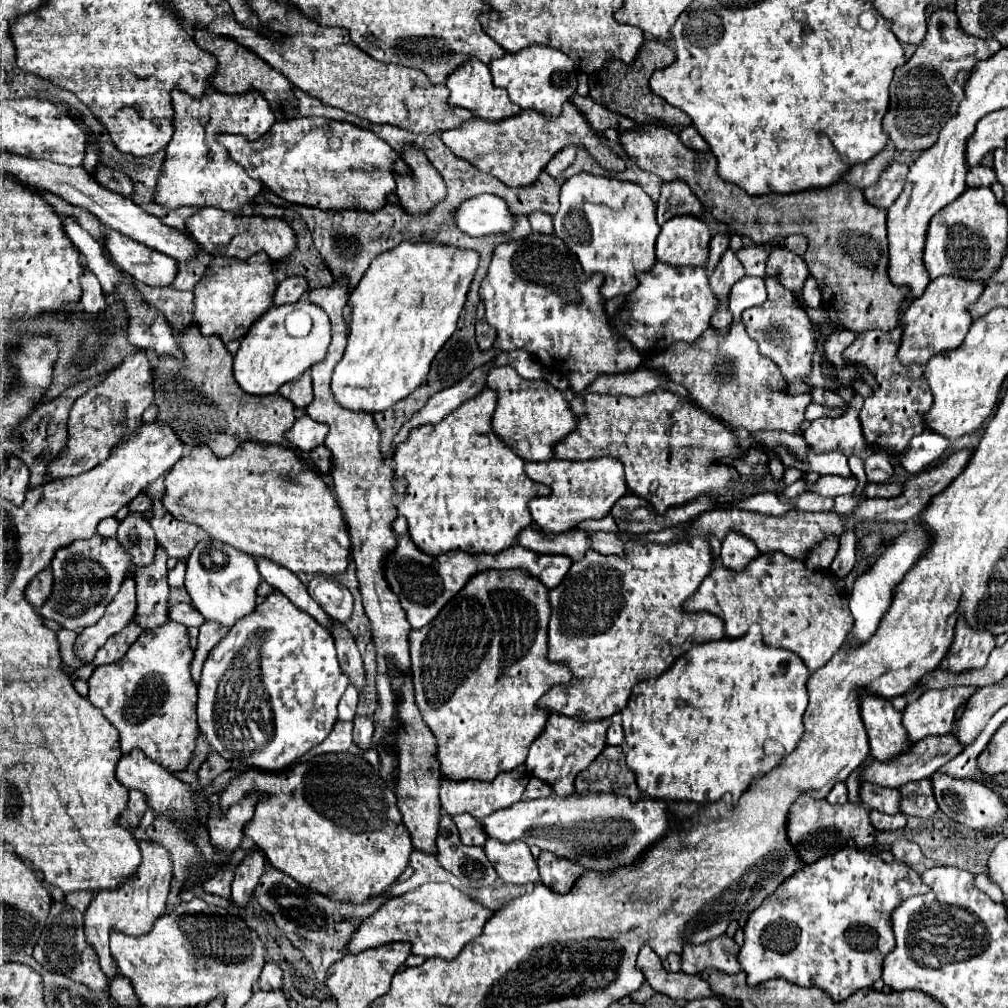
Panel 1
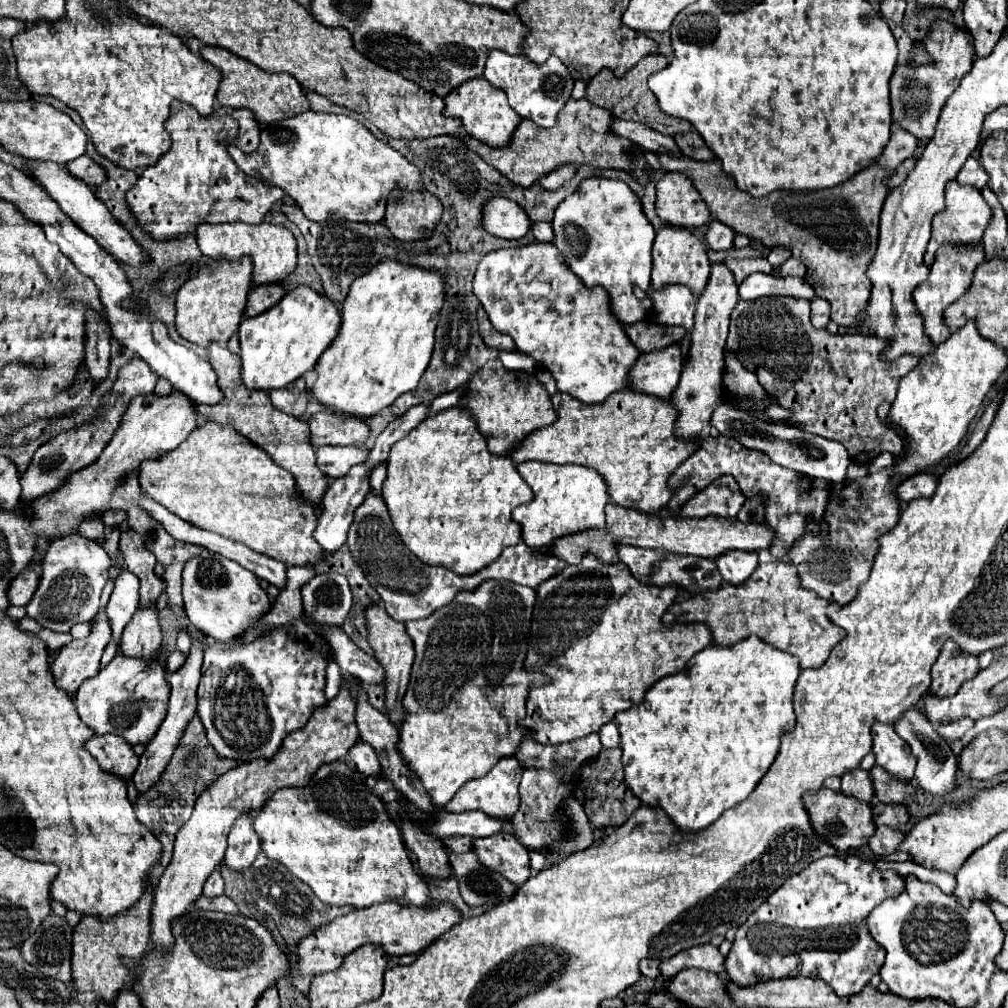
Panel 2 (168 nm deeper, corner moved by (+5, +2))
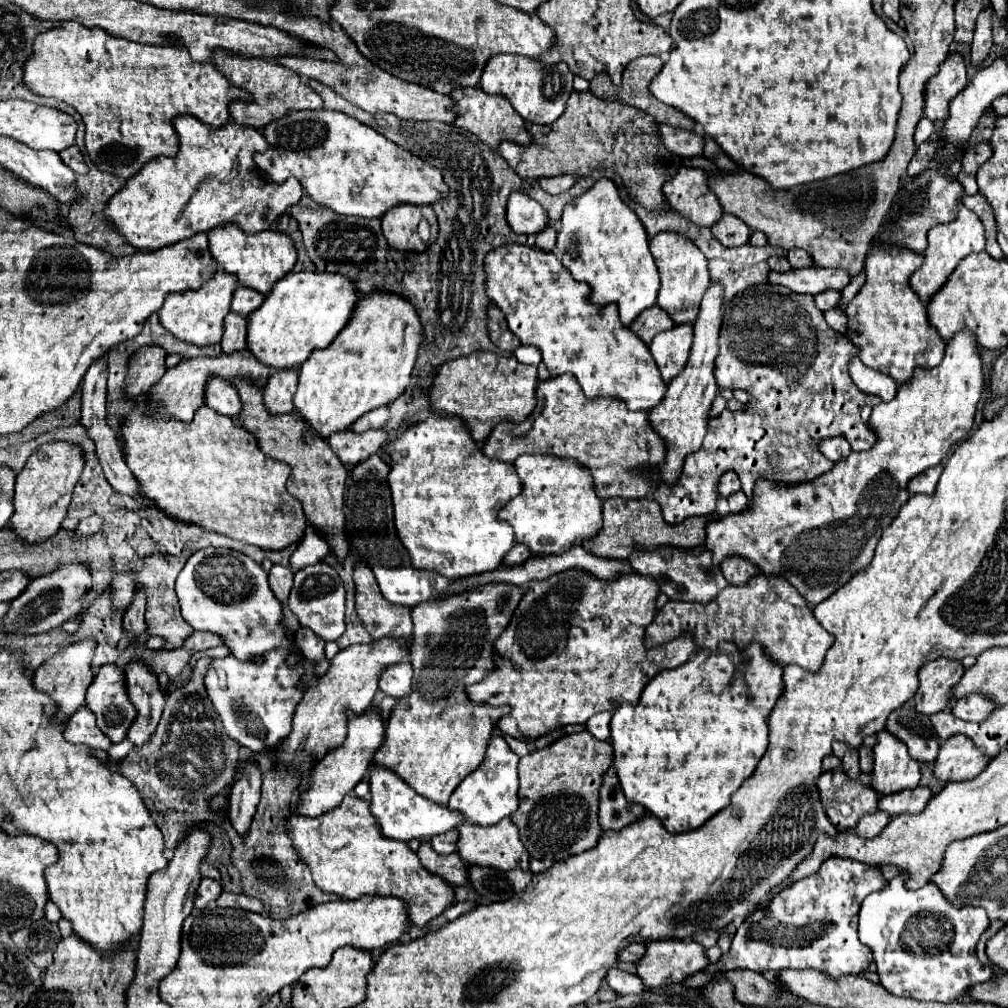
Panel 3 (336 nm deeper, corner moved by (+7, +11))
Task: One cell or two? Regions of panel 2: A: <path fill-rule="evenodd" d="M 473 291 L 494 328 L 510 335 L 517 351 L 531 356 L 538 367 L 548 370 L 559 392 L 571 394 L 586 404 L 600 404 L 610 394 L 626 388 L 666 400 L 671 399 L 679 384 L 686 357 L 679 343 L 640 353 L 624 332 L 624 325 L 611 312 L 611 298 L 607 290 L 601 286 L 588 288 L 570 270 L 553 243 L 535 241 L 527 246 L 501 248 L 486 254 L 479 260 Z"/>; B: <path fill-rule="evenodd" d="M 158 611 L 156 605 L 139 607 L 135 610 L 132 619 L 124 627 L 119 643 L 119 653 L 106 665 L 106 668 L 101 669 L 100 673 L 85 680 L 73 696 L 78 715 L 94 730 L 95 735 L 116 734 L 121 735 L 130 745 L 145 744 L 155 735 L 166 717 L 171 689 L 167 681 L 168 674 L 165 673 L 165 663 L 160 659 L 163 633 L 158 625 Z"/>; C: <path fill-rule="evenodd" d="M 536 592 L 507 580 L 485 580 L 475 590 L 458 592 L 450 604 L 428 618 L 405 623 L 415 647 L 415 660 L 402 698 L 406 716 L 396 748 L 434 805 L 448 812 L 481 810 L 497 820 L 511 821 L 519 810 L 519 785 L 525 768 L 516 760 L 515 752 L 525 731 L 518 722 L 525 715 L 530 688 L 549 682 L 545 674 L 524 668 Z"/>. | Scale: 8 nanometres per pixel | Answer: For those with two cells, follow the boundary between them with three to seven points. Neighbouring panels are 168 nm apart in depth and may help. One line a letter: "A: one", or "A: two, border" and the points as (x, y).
A: two, border (641, 353), (629, 372), (630, 380), (628, 385), (630, 387)
B: two, border (119, 653), (146, 659), (151, 662), (157, 657), (159, 658)
C: two, border (514, 756), (502, 757), (483, 776), (468, 781), (445, 804), (445, 807)

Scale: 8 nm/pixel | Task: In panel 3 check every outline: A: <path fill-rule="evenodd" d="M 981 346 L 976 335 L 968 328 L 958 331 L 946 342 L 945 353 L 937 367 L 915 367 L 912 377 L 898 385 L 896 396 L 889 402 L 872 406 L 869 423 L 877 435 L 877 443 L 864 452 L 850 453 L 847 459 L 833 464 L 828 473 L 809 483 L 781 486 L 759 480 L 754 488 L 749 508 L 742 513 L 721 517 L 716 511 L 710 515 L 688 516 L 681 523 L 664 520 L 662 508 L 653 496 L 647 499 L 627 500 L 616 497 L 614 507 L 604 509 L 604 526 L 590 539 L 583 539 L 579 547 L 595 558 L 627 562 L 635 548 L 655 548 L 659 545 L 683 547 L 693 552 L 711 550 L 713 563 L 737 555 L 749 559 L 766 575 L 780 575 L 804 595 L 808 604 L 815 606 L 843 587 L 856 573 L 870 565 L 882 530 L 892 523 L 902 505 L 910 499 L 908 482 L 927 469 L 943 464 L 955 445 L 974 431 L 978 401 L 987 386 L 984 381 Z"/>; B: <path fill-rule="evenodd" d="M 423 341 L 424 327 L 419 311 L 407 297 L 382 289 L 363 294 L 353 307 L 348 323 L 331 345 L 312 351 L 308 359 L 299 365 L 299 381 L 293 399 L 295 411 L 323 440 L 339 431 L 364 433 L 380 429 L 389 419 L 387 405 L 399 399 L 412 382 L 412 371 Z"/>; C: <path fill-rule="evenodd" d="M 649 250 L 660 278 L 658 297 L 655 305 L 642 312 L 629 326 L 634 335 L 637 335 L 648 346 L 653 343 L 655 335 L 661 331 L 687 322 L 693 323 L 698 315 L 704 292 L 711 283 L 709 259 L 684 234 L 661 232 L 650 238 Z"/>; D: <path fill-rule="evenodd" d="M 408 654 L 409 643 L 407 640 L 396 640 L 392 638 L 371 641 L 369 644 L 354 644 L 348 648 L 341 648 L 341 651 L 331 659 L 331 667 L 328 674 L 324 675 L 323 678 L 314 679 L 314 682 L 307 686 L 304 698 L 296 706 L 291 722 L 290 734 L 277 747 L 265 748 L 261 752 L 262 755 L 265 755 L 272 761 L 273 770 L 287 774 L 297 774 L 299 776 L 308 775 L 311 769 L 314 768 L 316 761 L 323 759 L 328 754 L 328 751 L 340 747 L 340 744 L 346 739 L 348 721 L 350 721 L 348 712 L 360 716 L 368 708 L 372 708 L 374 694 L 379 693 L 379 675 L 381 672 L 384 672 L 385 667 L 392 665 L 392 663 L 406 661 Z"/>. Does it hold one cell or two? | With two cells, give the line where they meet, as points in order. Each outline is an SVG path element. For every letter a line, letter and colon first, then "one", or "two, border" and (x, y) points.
A: two, border (721, 517), (716, 521), (712, 521), (706, 527), (705, 544), (692, 549)
B: two, border (386, 406), (382, 405), (362, 414), (349, 429)
C: two, border (655, 305), (657, 304), (675, 324)
D: one

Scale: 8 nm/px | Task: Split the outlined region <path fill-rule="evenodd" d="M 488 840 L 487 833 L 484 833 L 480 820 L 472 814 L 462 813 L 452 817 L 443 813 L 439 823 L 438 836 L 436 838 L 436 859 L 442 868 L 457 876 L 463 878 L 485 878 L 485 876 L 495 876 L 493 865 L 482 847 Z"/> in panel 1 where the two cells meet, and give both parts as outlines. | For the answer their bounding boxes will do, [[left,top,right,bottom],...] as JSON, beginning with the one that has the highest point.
[[436,813,495,878],[452,814,488,847]]

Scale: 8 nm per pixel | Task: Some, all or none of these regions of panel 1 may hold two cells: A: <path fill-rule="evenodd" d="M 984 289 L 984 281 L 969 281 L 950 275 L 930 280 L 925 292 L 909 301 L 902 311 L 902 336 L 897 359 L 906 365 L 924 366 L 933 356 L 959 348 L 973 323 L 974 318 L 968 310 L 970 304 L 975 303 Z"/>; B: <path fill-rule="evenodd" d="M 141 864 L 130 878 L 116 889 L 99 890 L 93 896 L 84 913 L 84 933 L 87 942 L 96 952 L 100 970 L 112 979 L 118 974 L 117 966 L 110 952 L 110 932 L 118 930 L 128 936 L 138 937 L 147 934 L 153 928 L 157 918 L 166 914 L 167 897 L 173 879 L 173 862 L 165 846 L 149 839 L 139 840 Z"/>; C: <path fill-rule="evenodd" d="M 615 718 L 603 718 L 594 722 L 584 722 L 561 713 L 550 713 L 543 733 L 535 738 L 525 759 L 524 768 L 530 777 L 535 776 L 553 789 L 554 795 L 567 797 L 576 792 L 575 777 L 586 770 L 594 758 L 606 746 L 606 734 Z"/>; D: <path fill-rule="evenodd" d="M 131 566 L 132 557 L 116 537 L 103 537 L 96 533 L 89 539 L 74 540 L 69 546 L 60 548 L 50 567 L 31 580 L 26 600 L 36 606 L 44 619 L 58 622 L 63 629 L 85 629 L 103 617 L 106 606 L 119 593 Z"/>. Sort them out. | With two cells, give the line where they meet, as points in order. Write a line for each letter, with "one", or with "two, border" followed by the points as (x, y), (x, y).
A: one
B: one
C: one
D: two, border (50, 567), (49, 569), (53, 577), (51, 593), (37, 610)

